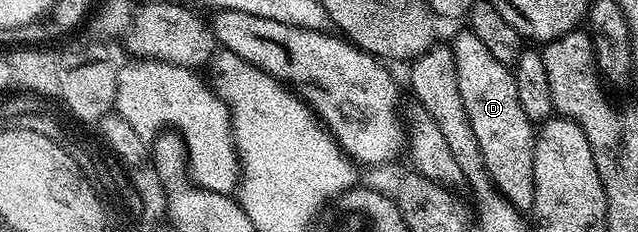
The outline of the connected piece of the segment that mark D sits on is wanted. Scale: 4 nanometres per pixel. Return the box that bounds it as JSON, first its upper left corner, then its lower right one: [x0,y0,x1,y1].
[450,31,536,210]

